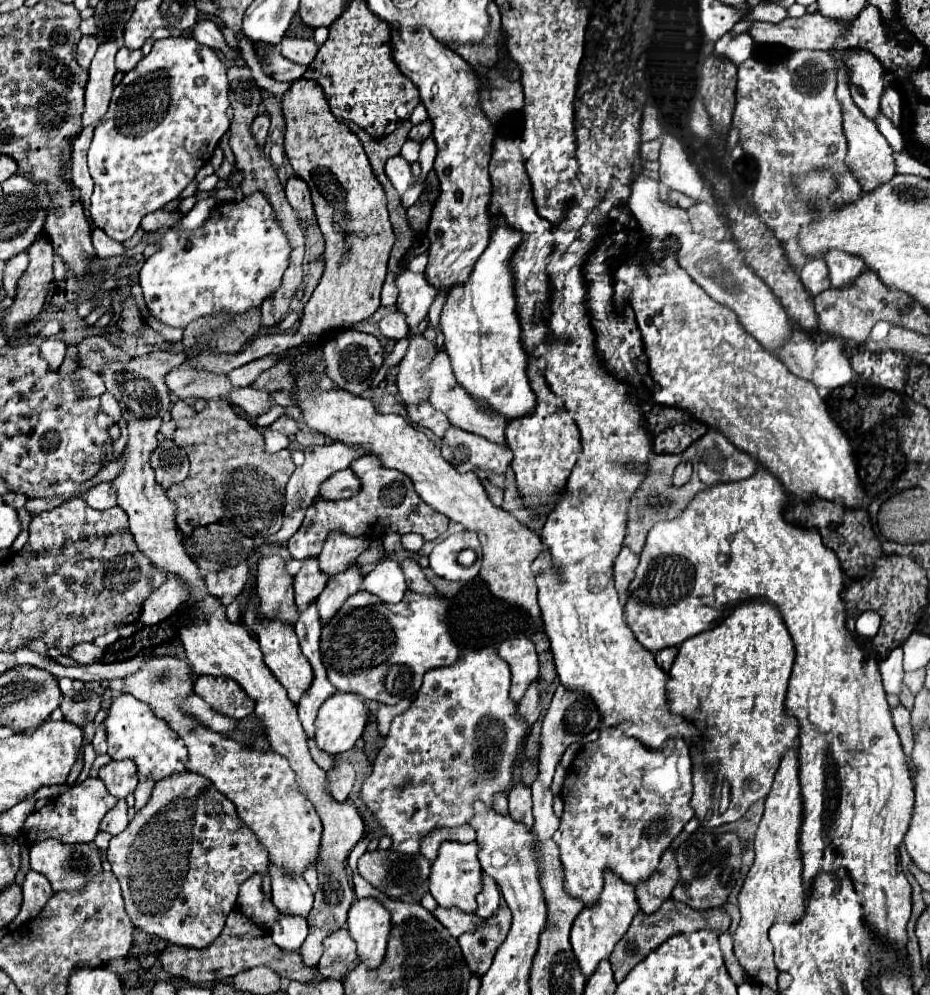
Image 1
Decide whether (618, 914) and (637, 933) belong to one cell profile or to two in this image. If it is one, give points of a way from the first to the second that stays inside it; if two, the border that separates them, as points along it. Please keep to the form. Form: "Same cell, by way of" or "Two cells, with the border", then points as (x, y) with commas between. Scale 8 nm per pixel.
Two cells, with the border (609, 960), (609, 957), (613, 954), (613, 949), (621, 940), (621, 937), (625, 935), (635, 915), (640, 910)

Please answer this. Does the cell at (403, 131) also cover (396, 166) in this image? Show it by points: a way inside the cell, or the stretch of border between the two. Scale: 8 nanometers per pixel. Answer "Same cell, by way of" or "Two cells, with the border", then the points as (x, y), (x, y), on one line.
Two cells, with the border (393, 187), (393, 184), (389, 181), (389, 178), (386, 178), (384, 168), (386, 162), (391, 157), (400, 155)

